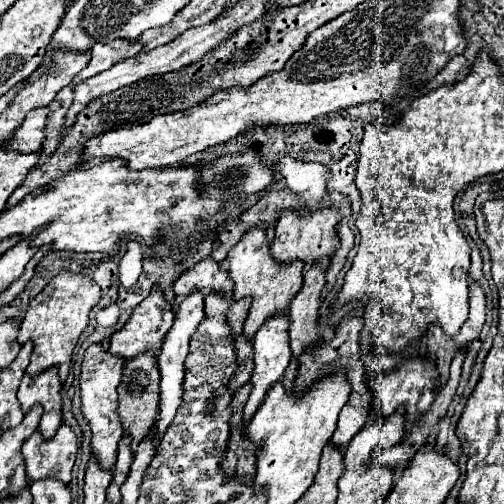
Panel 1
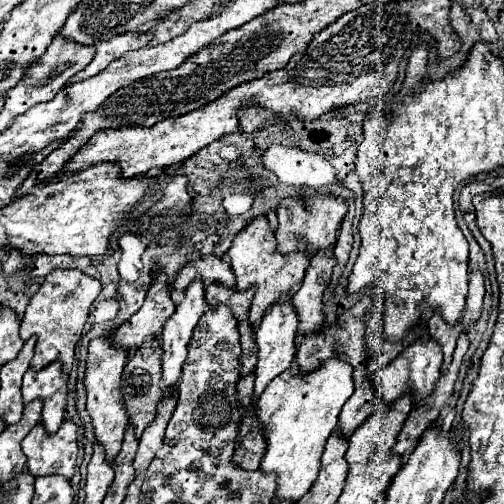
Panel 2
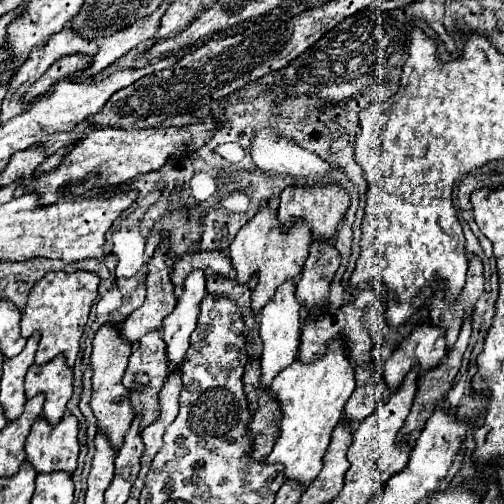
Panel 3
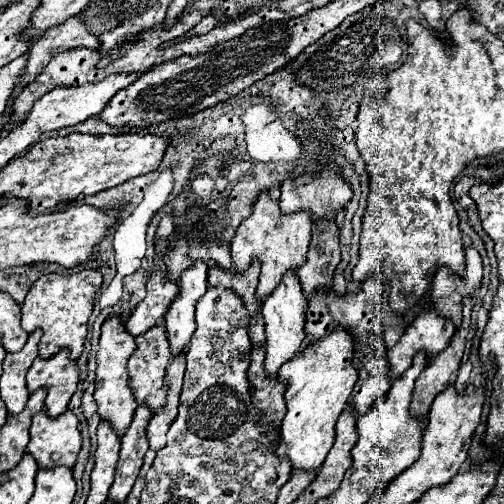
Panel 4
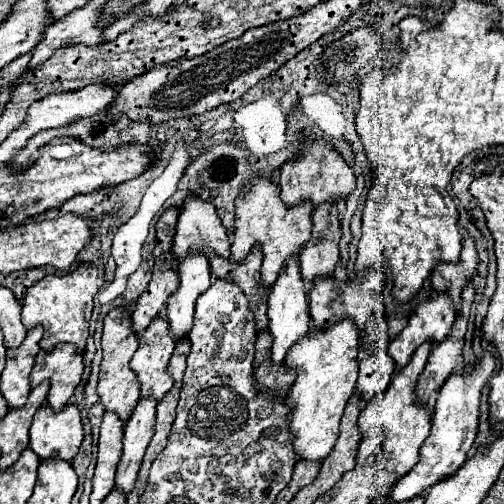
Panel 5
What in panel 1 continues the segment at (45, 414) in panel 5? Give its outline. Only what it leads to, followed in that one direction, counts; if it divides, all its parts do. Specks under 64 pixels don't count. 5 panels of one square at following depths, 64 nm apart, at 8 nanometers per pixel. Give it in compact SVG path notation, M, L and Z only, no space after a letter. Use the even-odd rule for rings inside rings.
M66 424L58 428L52 440L42 440L40 432L34 432L22 444L26 476L32 482L54 478L54 480L68 484L72 466L76 462L76 452L78 452L76 434Z

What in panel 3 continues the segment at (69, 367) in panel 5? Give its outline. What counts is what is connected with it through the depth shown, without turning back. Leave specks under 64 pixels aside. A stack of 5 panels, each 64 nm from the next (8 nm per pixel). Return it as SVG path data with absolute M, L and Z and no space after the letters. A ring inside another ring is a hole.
M56 356L44 366L32 364L26 374L26 398L44 394L44 412L42 416L50 424L58 424L66 412L66 404L72 396L72 368L66 366L62 356Z

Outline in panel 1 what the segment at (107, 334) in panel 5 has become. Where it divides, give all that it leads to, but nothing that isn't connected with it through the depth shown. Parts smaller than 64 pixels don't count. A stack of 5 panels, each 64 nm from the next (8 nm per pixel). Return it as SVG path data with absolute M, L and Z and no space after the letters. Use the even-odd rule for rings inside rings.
M92 344L86 348L84 360L82 360L82 374L80 374L80 390L82 390L82 416L88 422L92 430L92 454L96 456L100 468L112 470L116 464L116 452L118 452L118 442L122 438L122 428L120 428L120 418L116 416L118 408L118 394L116 388L122 378L122 364L124 360L116 356L108 356L106 350L98 344Z

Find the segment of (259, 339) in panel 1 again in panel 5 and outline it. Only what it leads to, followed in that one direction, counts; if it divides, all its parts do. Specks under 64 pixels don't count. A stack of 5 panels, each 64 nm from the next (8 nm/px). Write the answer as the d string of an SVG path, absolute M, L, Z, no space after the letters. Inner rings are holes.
M288 260L282 268L276 284L268 296L268 332L272 334L272 364L282 364L290 348L300 342L310 328L310 312L308 312L308 296L306 286L300 280L300 266L298 260Z

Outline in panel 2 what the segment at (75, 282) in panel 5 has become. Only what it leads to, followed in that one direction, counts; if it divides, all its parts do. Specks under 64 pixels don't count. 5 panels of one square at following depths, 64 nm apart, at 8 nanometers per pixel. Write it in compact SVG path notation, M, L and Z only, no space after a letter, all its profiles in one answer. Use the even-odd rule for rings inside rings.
M56 270L46 276L46 282L30 298L30 304L28 304L22 324L20 324L22 340L28 340L28 336L38 336L34 358L30 362L32 370L42 370L48 364L60 360L62 372L64 374L70 372L72 362L74 362L76 344L82 336L90 308L92 308L94 300L98 298L100 290L102 290L100 282L96 278L82 274L80 270Z

